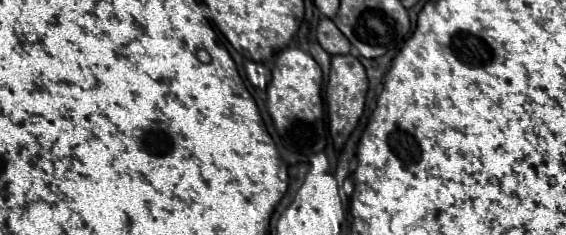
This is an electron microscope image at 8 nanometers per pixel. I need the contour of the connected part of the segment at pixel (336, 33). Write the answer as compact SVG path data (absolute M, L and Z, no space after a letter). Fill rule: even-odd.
M324 17L318 23L318 43L330 53L330 55L344 55L350 53L350 43L344 39L344 33L334 25L332 19Z

